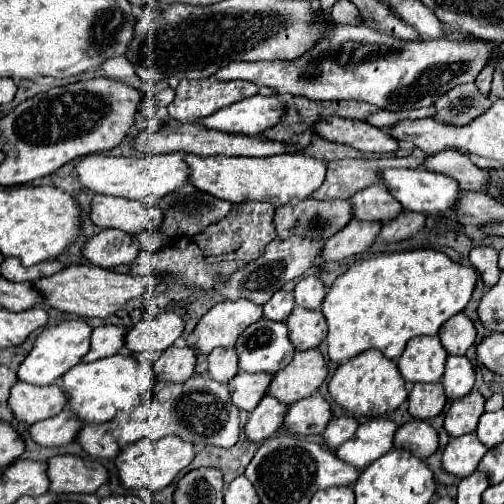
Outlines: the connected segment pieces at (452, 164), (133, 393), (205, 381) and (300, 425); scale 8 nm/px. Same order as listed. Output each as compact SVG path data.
M441 151L435 155L427 155L425 169L453 177L461 191L483 191L487 185L487 175L483 169L471 163L467 155L461 155L459 151Z
M111 355L93 363L79 363L67 375L63 375L61 385L69 397L71 411L83 423L105 423L115 419L117 413L127 413L139 403L139 383L137 383L137 359L133 355Z
M195 373L185 383L159 383L151 401L143 401L131 411L127 423L117 431L117 441L127 445L143 437L157 441L167 435L177 435L197 447L209 443L217 447L233 447L239 439L239 431L239 409L231 403L229 387L211 379L207 373Z
M309 395L293 403L285 417L285 429L291 435L317 435L323 433L331 419L331 405L321 395Z

